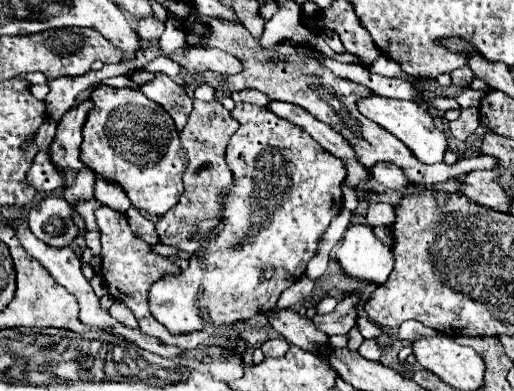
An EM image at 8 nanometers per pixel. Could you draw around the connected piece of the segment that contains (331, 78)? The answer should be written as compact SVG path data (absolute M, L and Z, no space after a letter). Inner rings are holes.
M213 18L213 26L208 25L208 27L211 30L211 34L206 38L208 46L216 46L216 48L222 48L222 50L234 54L246 66L244 72L240 72L236 76L226 76L220 90L238 92L238 90L246 90L246 88L256 88L256 90L268 94L270 100L280 100L280 102L290 102L290 104L302 106L304 110L314 114L318 120L330 124L348 142L352 142L352 148L356 148L358 160L364 166L374 166L378 162L392 162L406 172L406 178L412 184L418 184L418 186L420 184L432 186L432 184L438 184L438 182L448 182L450 178L460 178L460 176L468 174L470 170L482 168L480 156L464 158L464 160L458 160L454 164L440 162L440 164L434 164L434 166L426 166L426 164L418 162L416 156L406 148L406 144L402 144L396 136L386 132L382 126L366 120L366 116L362 116L358 112L356 100L362 98L362 96L370 96L370 90L366 86L352 82L352 80L344 80L344 78L334 76L328 68L324 68L312 56L308 56L308 48L298 48L298 46L292 46L288 42L280 42L274 48L264 50L264 48L260 48L258 40L252 38L250 32L244 26L230 24L229 21L219 18ZM270 56L278 56L280 60L268 62Z

